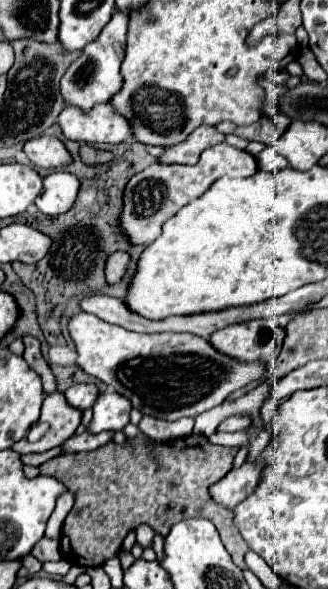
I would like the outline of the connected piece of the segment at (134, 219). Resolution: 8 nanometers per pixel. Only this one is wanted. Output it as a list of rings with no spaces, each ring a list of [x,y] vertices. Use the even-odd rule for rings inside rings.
[[[226,142],[210,146],[202,152],[198,164],[184,166],[184,164],[162,164],[154,162],[128,182],[128,188],[124,192],[124,212],[122,212],[122,224],[124,232],[128,232],[128,238],[132,244],[152,244],[160,232],[162,224],[172,218],[180,208],[184,208],[188,202],[200,198],[218,178],[232,176],[232,178],[246,178],[258,172],[256,158],[240,148],[234,148]]]

